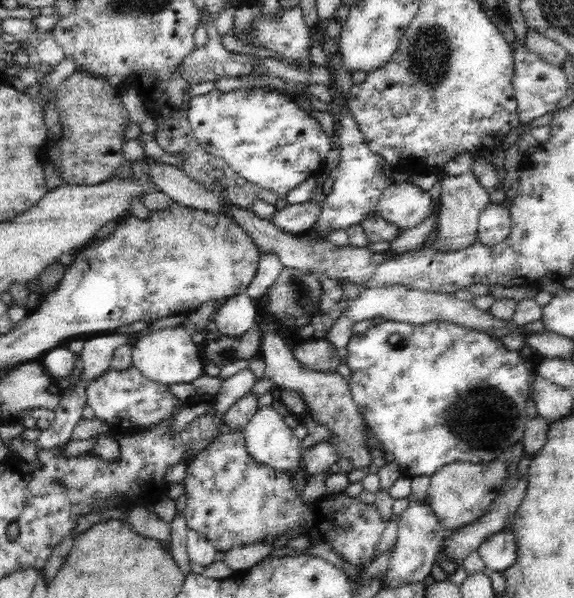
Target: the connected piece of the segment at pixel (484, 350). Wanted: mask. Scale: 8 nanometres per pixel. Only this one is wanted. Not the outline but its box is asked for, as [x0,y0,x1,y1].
[346,320,533,478]

